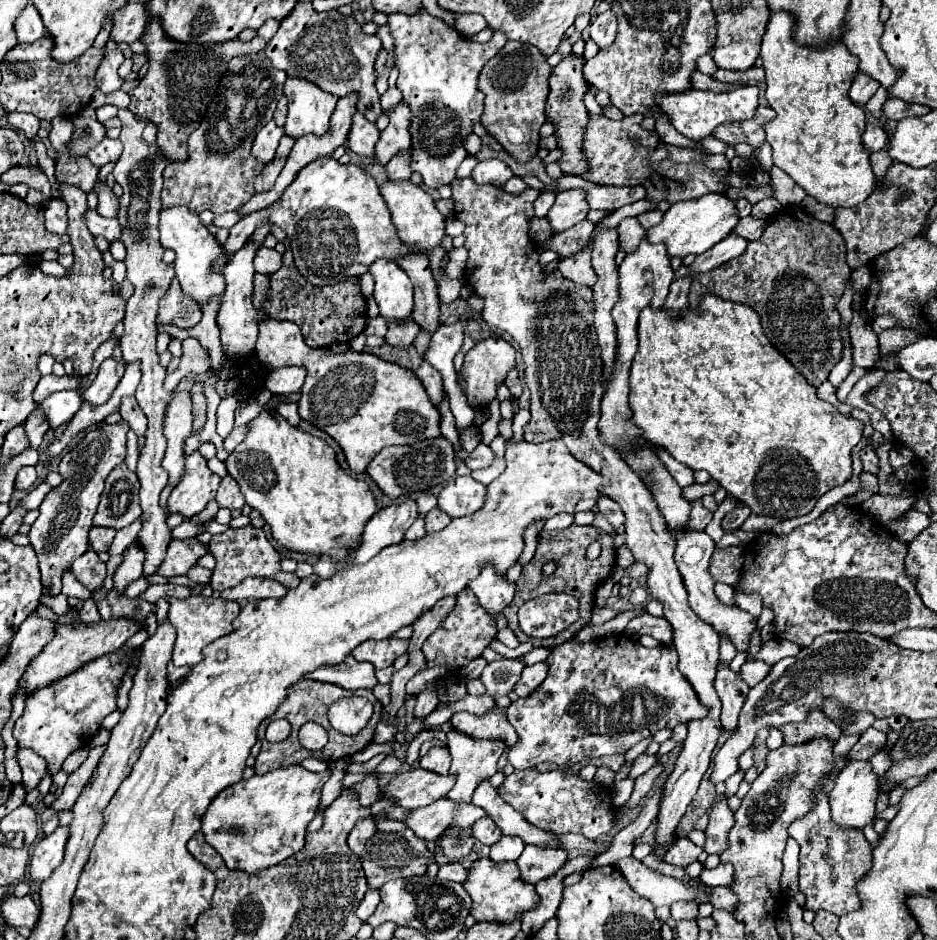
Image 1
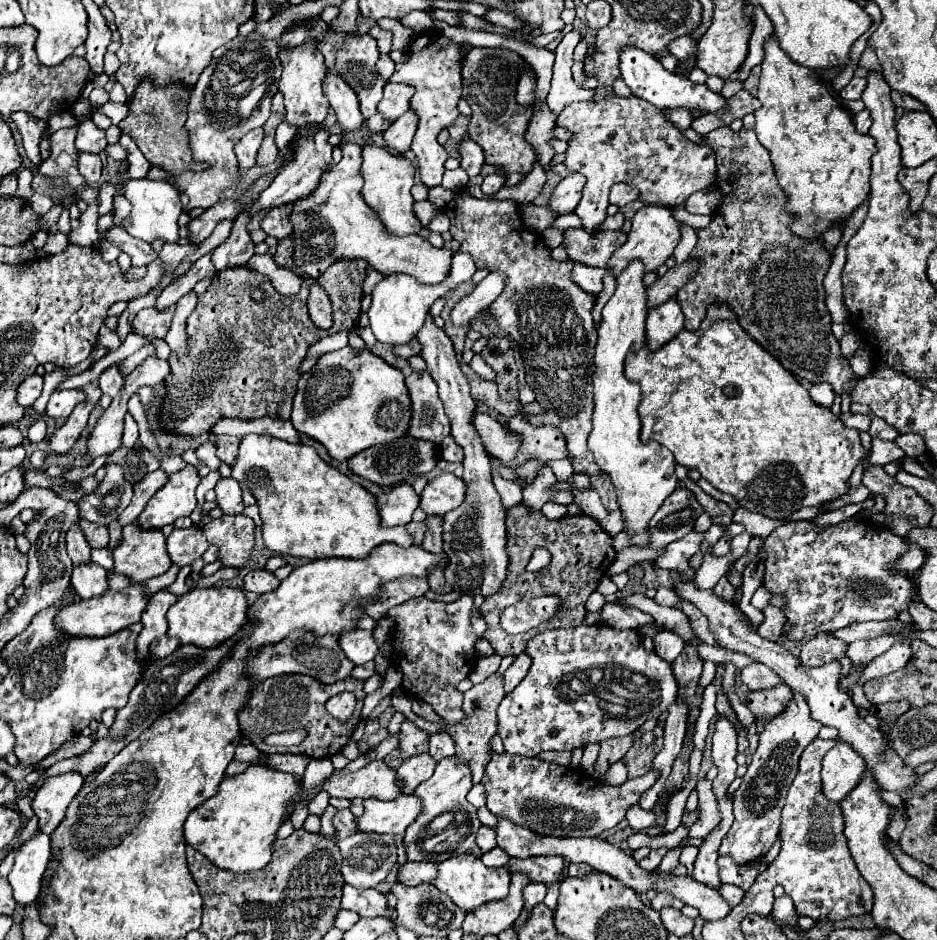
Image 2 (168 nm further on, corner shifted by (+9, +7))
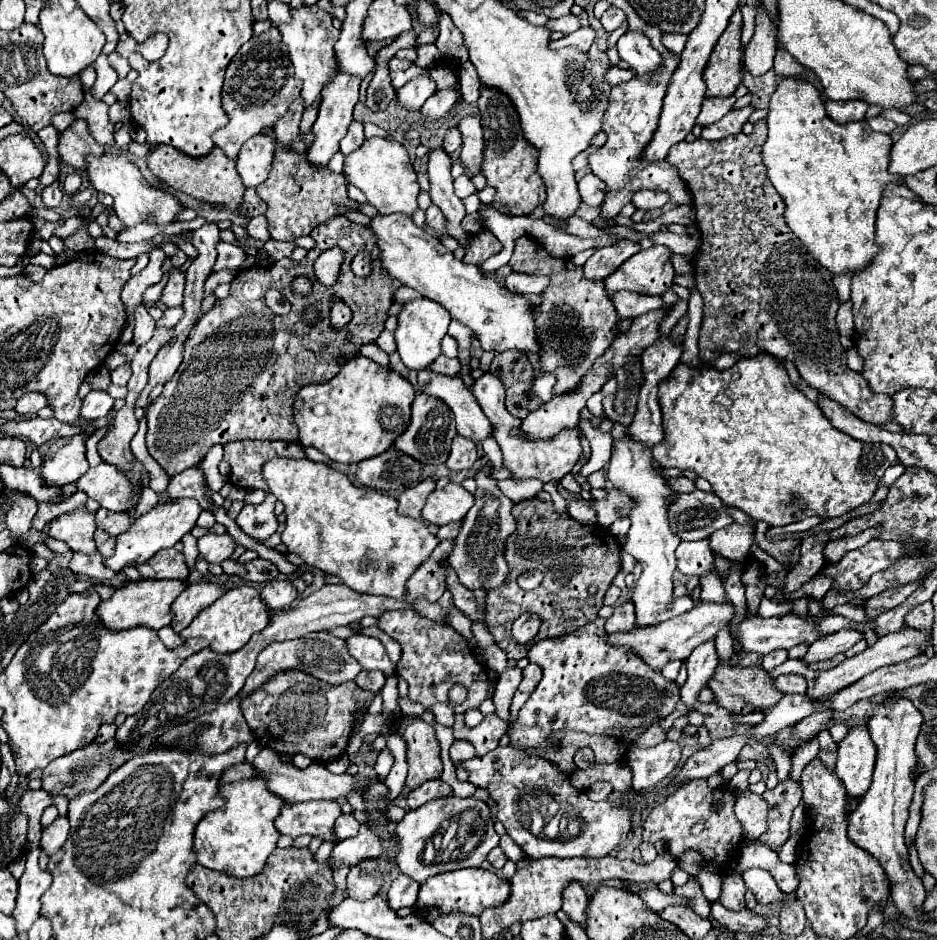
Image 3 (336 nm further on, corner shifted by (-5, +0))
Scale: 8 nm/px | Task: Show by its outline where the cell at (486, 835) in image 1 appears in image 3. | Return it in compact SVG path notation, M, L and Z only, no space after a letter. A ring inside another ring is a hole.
M496 847L496 849L492 849L492 851L488 853L488 863L490 863L494 869L502 869L506 861L508 861L508 859L506 859L506 855L504 855L504 851L502 851L500 847Z

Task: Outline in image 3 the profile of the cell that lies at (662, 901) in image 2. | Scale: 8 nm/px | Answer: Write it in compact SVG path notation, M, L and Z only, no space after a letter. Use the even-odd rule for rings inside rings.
M644 887L638 891L638 895L646 903L646 907L650 907L650 911L654 911L654 913L660 913L666 905L686 905L686 899L682 899L674 893L666 895L658 887Z

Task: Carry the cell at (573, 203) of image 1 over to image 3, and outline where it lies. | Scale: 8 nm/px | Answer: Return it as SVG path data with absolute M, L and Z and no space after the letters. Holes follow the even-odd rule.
M588 173L578 181L578 191L580 191L580 197L584 203L598 207L606 197L606 183L600 177L596 177L594 173Z

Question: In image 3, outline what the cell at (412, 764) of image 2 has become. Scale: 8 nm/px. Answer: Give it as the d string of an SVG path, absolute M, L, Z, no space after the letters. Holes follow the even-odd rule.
M428 781L426 785L410 791L406 801L410 809L418 809L420 805L434 801L434 799L442 799L442 797L452 797L452 787L442 781Z

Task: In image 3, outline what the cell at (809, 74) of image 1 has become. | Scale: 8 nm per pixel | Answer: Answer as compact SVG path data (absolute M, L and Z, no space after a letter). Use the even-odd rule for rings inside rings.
M784 79L770 101L768 111L768 141L762 149L764 165L768 167L768 177L776 191L786 203L786 225L796 233L796 237L806 245L808 253L826 267L832 275L858 273L878 255L880 245L876 243L876 211L884 195L884 187L889 183L901 183L902 177L886 171L892 139L890 135L872 131L866 121L856 121L850 125L838 125L826 117L824 101L814 85L804 79Z

